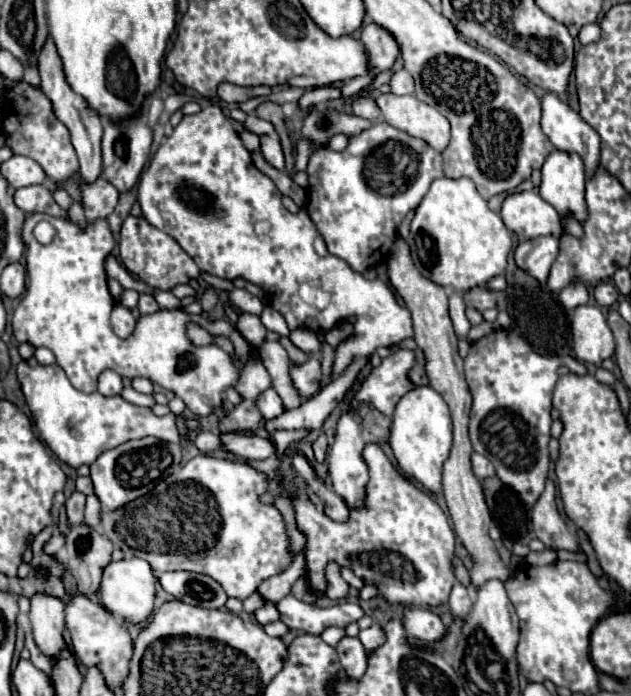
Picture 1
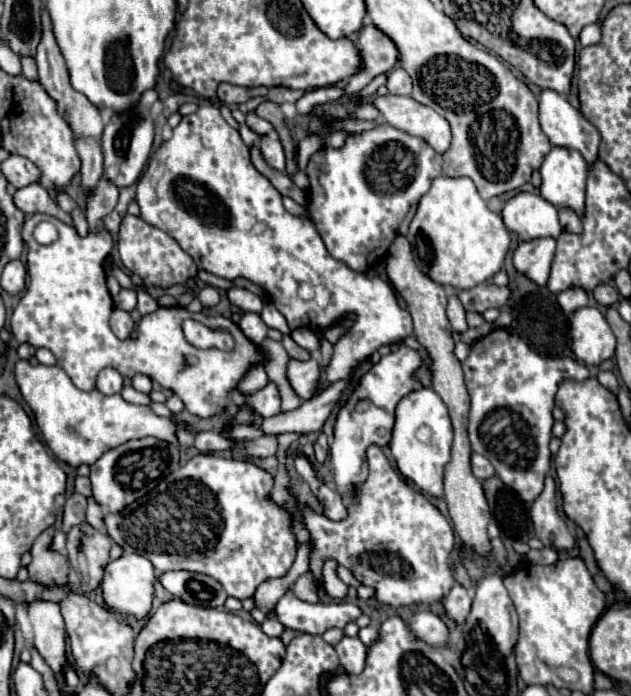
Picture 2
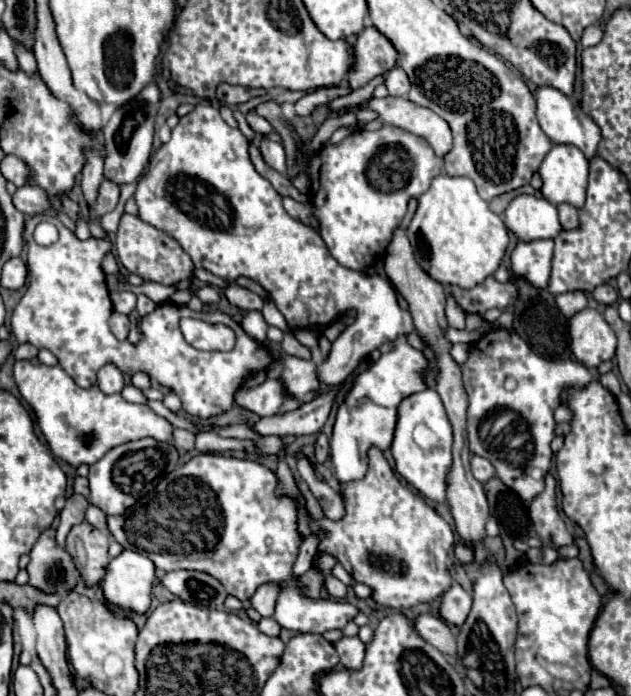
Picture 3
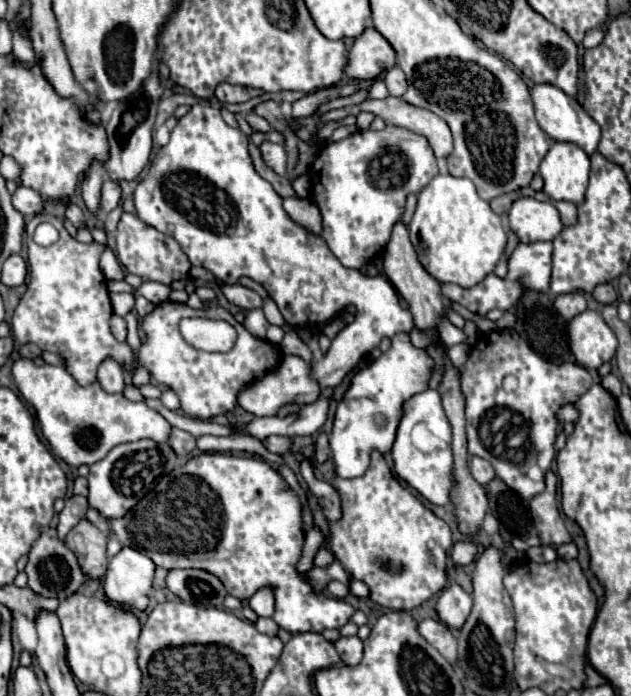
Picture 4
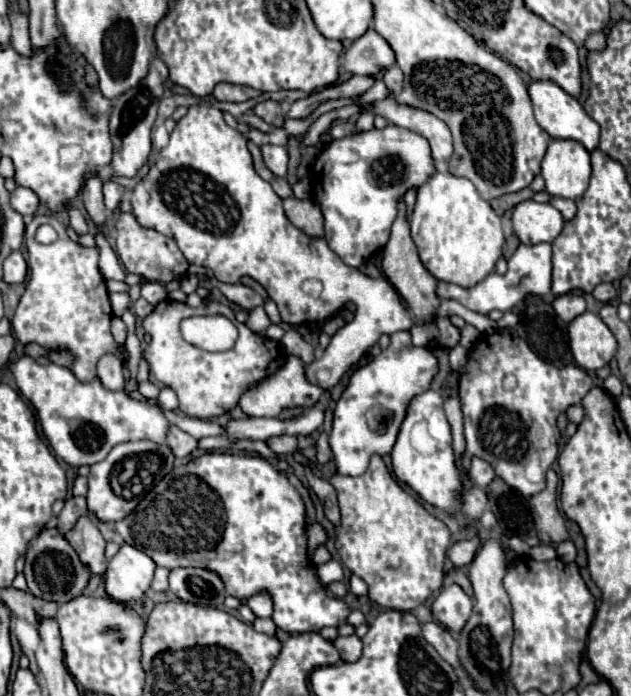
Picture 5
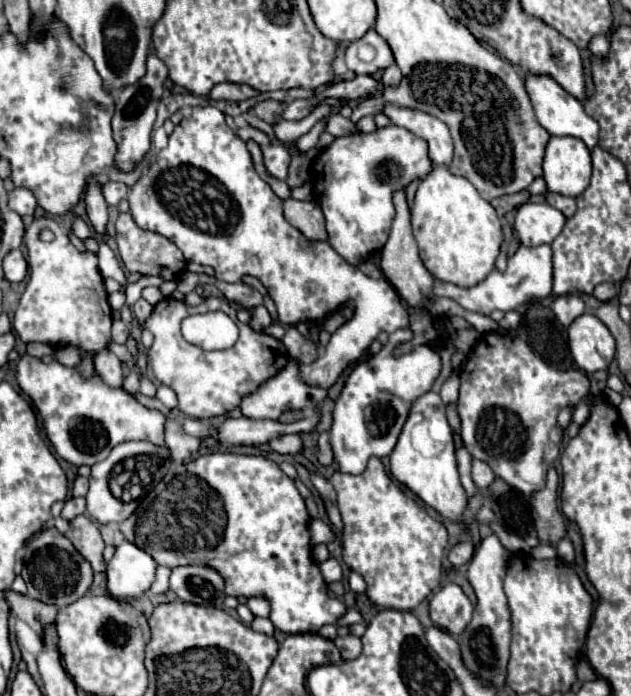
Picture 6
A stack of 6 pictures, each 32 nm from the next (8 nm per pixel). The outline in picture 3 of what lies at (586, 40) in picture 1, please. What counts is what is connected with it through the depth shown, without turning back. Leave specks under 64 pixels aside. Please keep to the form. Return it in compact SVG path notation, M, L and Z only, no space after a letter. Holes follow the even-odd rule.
M590 26L588 30L584 30L584 38L582 38L582 44L584 48L590 48L590 46L596 46L600 40L602 40L604 32L600 26Z

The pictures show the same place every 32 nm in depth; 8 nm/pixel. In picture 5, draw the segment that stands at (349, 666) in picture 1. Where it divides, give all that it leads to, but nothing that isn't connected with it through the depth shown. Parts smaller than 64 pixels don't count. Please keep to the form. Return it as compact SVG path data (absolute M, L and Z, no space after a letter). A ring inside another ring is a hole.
M338 636L334 640L340 656L344 662L356 662L356 658L360 658L362 654L362 640L358 636Z

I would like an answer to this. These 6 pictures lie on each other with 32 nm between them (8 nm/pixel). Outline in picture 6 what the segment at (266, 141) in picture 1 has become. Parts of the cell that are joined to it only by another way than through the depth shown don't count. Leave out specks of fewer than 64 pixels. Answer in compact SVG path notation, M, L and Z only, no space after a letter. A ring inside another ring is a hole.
M266 144L262 146L262 152L264 152L264 164L266 164L266 170L278 178L278 180L286 180L288 176L288 164L292 160L290 152L284 148L284 146L276 146L276 144Z

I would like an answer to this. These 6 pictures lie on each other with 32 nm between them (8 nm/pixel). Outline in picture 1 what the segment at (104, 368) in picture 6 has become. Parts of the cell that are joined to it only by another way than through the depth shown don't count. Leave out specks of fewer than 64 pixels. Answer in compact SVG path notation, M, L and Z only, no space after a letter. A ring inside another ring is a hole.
M104 370L98 376L98 392L104 396L114 396L122 392L122 378L114 370Z

